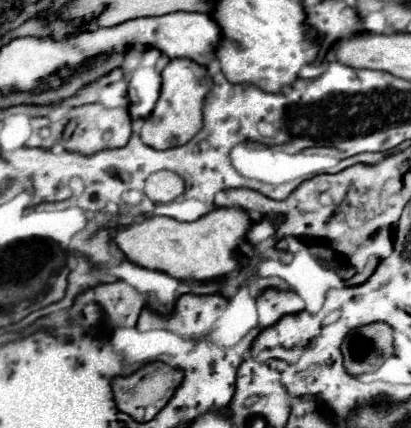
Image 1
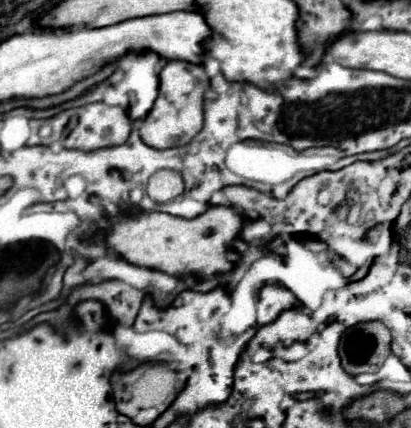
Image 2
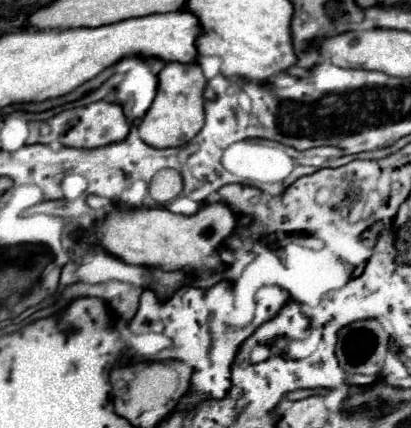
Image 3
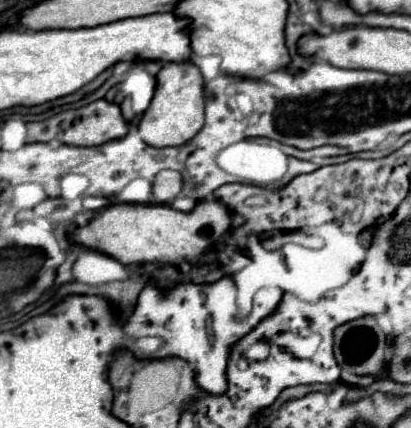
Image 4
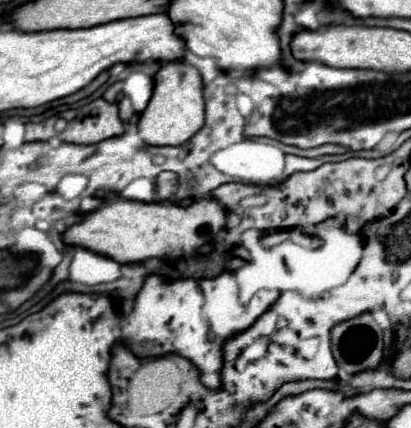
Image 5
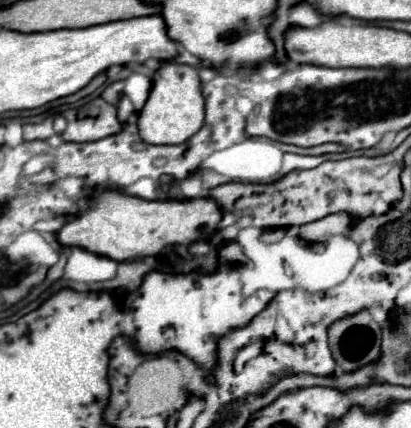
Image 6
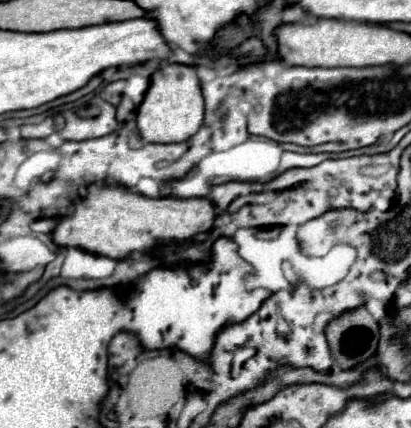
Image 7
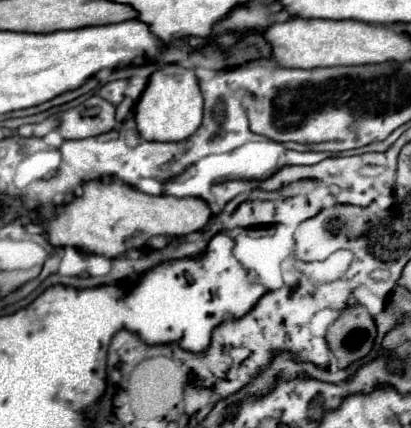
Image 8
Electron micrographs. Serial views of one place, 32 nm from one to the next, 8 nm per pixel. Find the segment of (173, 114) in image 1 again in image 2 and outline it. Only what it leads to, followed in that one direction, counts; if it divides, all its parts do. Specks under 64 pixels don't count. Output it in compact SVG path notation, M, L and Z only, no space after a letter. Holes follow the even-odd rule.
M180 60L168 62L160 72L158 98L140 126L140 138L152 148L174 148L188 144L202 130L202 102L208 84L208 76L200 64L188 64Z

